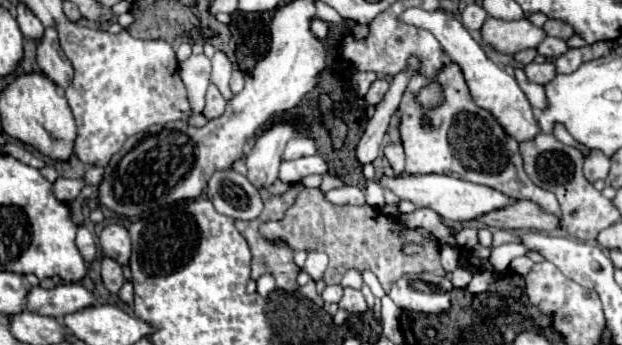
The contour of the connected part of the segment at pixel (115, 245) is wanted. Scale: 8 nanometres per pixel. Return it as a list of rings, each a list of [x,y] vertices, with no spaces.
[[[108,224],[98,236],[104,256],[118,260],[120,264],[128,264],[130,258],[130,234],[122,224]]]

